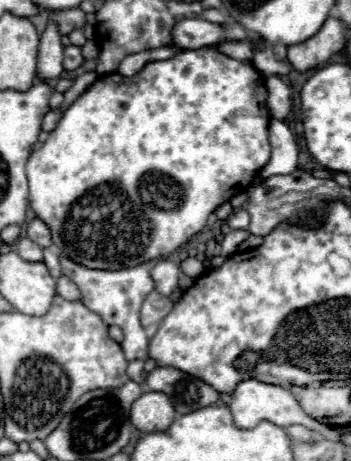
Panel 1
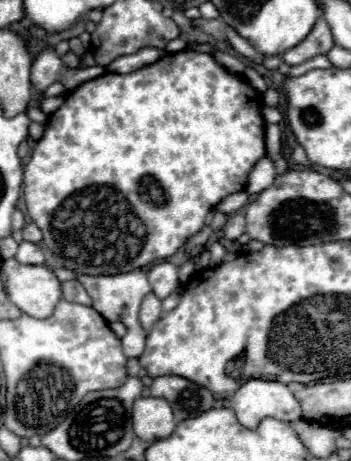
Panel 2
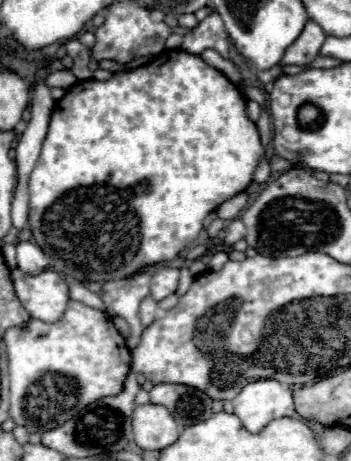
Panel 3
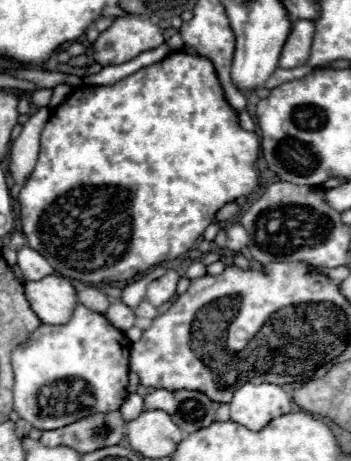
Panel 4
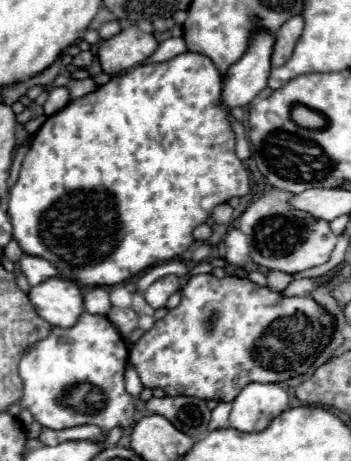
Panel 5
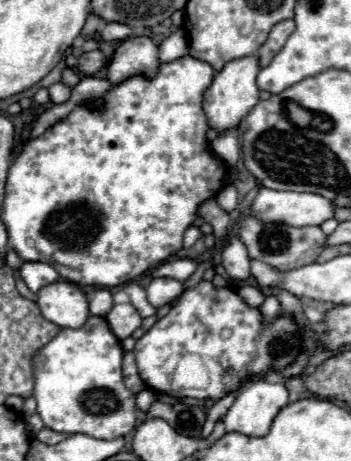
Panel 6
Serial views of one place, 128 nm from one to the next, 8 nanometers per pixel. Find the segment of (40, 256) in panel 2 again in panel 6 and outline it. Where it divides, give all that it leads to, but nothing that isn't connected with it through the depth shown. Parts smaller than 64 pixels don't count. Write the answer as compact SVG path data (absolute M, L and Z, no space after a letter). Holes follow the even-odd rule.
M24 262L20 268L20 276L32 292L38 292L44 284L52 284L58 280L58 272L52 264L46 262Z

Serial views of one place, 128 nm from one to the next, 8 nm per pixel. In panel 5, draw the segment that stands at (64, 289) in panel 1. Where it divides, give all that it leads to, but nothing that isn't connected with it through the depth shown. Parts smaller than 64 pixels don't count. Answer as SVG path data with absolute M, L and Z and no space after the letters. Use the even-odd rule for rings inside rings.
M90 288L84 294L84 308L92 314L108 314L110 310L110 298L104 288Z

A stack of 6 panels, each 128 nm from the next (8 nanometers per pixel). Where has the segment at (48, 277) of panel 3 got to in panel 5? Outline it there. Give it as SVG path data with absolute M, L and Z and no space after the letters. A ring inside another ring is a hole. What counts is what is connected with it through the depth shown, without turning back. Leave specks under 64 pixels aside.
M54 276L30 290L30 300L40 318L52 326L70 328L76 324L80 312L84 312L84 302L80 288L74 280Z

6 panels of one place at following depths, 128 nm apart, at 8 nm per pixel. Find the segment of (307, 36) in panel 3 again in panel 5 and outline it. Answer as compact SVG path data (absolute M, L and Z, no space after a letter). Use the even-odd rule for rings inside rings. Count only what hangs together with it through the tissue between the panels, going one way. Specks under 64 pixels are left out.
M294 16L292 20L288 20L286 24L280 26L280 30L276 32L276 46L274 46L274 54L272 54L272 66L274 68L288 62L288 58L294 52L296 42L302 36L302 30L304 30L304 18L302 16Z

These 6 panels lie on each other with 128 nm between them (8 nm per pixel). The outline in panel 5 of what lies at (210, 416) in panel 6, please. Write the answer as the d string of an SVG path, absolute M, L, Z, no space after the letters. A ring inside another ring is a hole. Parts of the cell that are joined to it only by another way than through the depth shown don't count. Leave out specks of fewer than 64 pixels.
M220 402L214 410L212 410L212 420L210 420L210 430L216 430L216 428L224 428L228 426L228 416L230 416L230 404L228 402Z

